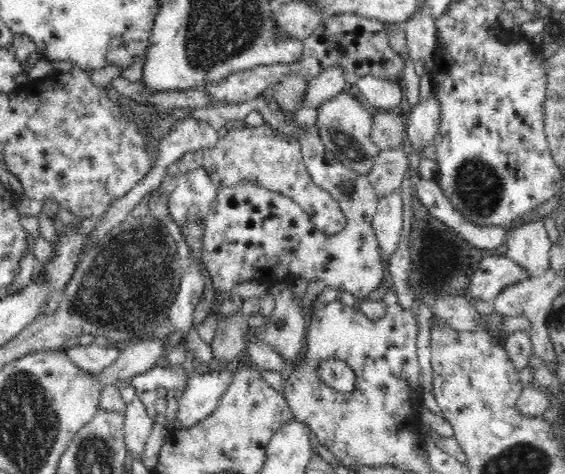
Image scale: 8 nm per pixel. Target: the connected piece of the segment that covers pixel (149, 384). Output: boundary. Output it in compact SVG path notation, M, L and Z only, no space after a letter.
M169 365L151 368L142 374L133 376L129 383L137 392L144 390L157 390L164 386L169 390L182 390L187 386L188 376L182 365Z

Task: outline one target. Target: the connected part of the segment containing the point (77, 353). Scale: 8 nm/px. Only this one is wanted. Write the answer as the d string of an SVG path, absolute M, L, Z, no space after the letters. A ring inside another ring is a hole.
M95 342L86 346L78 344L76 348L64 349L64 351L66 351L70 361L92 375L97 375L108 368L110 364L114 364L114 361L121 354L121 351L113 344L100 346Z

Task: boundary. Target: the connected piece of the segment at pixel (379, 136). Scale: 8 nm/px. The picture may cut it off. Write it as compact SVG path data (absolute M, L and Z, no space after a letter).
M375 112L373 115L370 141L384 151L399 148L404 139L406 124L400 114L390 112Z

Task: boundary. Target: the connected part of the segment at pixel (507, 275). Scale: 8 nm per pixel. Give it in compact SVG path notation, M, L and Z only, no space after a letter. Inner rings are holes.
M484 258L470 280L469 298L492 301L504 288L524 278L530 278L530 273L511 258Z

